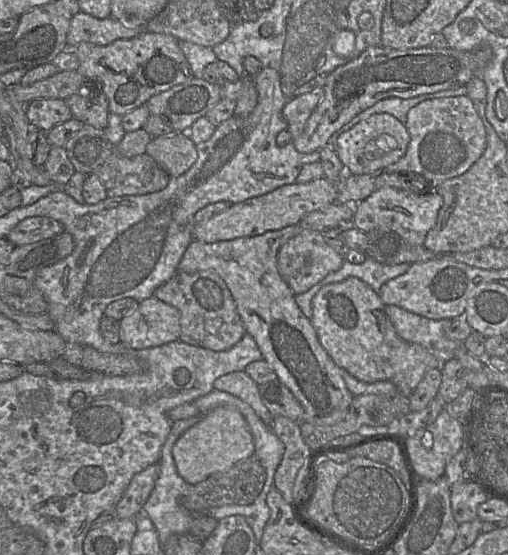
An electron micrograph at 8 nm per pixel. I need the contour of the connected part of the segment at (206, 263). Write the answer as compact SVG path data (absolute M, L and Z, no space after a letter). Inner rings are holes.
M294 225L276 231L268 231L262 235L215 243L192 240L179 263L178 272L192 274L205 270L215 271L231 292L246 333L255 340L263 356L262 359L273 368L278 380L293 393L302 406L303 422L314 425L333 425L346 415L354 396L345 385L341 376L341 368L335 364L320 344L310 319L296 304L295 294L282 279L277 268L279 249L304 229L303 225Z

